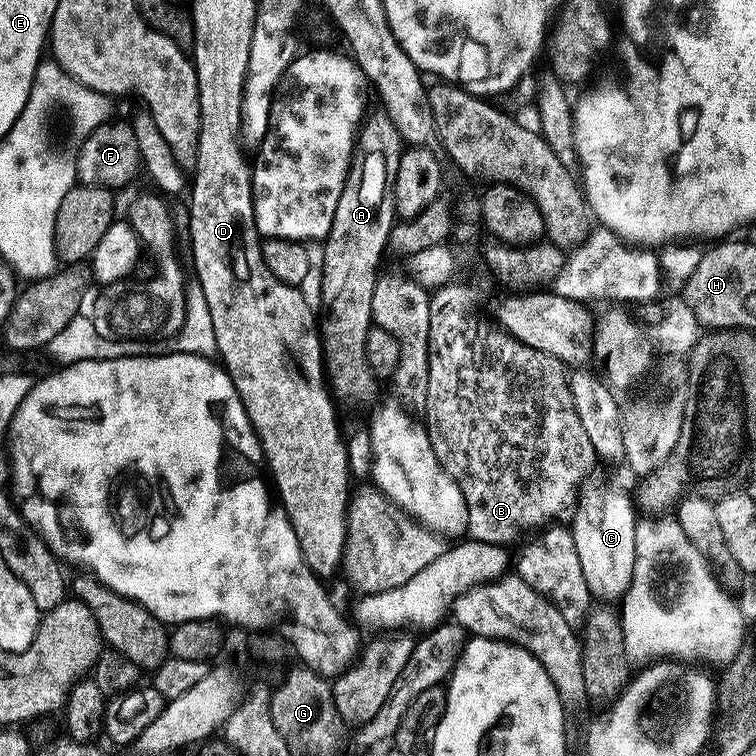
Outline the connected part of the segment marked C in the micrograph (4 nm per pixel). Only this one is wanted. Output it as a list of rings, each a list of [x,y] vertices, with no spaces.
[[[608,492],[583,504],[571,521],[570,531],[578,550],[578,562],[582,562],[586,586],[590,586],[597,601],[623,601],[634,574],[634,530],[638,512],[633,497],[629,493],[627,496],[624,492]]]

